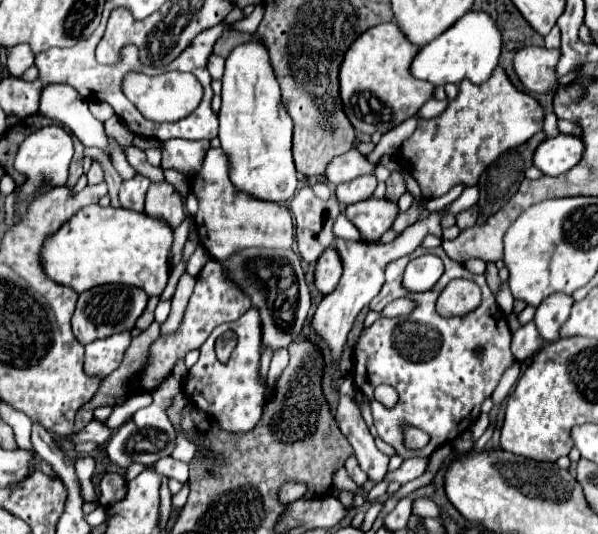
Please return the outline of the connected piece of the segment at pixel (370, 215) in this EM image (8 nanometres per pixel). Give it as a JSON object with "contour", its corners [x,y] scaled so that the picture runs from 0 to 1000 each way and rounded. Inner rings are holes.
{"contour":[[[610,373],[577,391],[580,410],[604,433],[610,451],[634,451],[634,444],[657,421],[667,403],[667,384],[644,373]]]}

